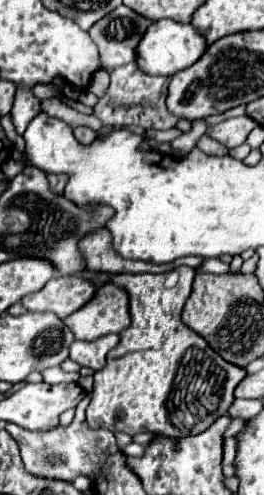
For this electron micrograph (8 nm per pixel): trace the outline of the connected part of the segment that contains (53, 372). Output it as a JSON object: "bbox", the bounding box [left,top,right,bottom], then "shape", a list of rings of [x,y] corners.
{"bbox":[43,367,79,383],"shape":[[[49,367],[43,371],[43,381],[47,383],[77,383],[79,373],[65,373],[61,367]]]}

